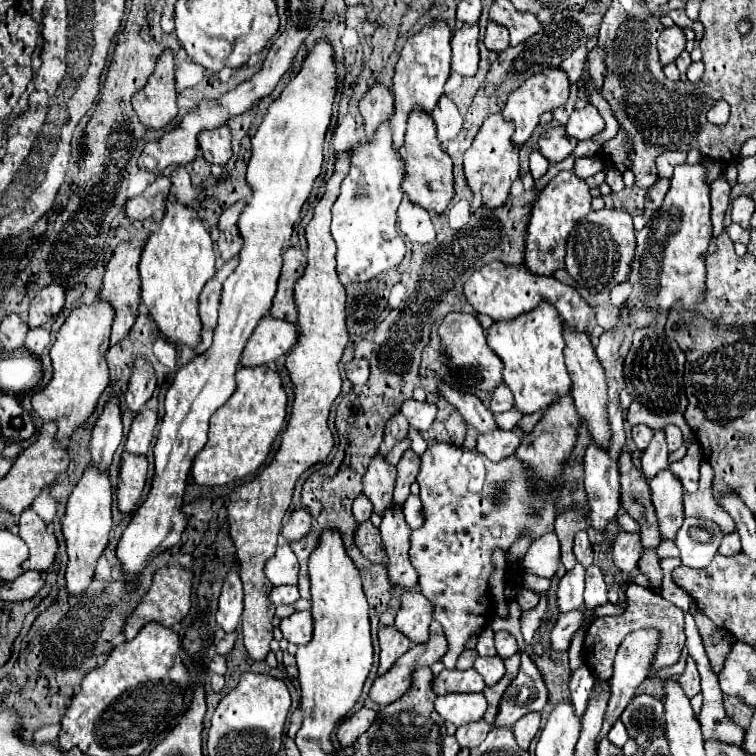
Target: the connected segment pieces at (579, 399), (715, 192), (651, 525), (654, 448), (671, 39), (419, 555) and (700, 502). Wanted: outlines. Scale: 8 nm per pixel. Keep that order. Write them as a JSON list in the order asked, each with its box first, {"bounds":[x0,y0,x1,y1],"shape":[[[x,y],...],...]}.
[{"bounds":[564,324,608,444],"shape":[[[564,324],[564,340],[566,340],[566,348],[564,348],[564,358],[566,358],[566,368],[572,380],[572,396],[578,408],[580,418],[588,424],[590,430],[590,438],[594,438],[598,444],[608,444],[608,418],[606,418],[606,378],[604,378],[604,370],[594,354],[594,346],[590,342],[590,336],[586,332],[580,330],[570,330],[570,326]]]},{"bounds":[710,176,730,238],"shape":[[[718,176],[710,186],[710,198],[712,198],[712,224],[714,224],[714,238],[722,232],[724,224],[724,212],[728,208],[730,200],[730,184],[724,176]]]},{"bounds":[618,448,660,548],"shape":[[[624,448],[620,454],[618,462],[620,470],[620,502],[622,508],[640,522],[640,538],[644,548],[648,546],[658,546],[660,544],[660,534],[658,534],[658,520],[654,514],[654,506],[650,500],[650,488],[646,484],[646,478],[642,472],[634,466],[630,452]]]},{"bounds":[642,430,668,478],"shape":[[[656,430],[650,446],[642,454],[642,472],[646,478],[654,478],[660,470],[668,468],[668,448],[666,448],[666,438],[664,430]]]},{"bounds":[658,26,686,64],"shape":[[[680,26],[666,28],[660,38],[658,38],[658,52],[660,52],[660,62],[670,64],[678,58],[678,54],[686,48],[686,36]]]},{"bounds":[410,442,560,670],"shape":[[[444,442],[428,446],[422,454],[422,468],[416,480],[420,484],[426,522],[412,532],[410,560],[418,568],[420,592],[434,604],[434,620],[444,628],[448,652],[442,656],[442,662],[452,670],[470,634],[484,630],[492,618],[488,586],[494,570],[490,562],[492,550],[496,546],[508,550],[522,530],[528,530],[532,538],[552,532],[554,502],[560,490],[554,486],[544,510],[532,514],[528,504],[534,498],[534,482],[520,460],[510,456],[494,464],[476,450]]]},{"bounds":[684,462,736,534],"shape":[[[704,462],[700,466],[700,480],[698,480],[698,490],[688,494],[684,492],[684,514],[686,516],[698,516],[698,518],[708,518],[716,522],[724,534],[730,534],[736,530],[736,524],[732,522],[730,514],[724,512],[722,506],[718,506],[712,500],[712,468]]]}]

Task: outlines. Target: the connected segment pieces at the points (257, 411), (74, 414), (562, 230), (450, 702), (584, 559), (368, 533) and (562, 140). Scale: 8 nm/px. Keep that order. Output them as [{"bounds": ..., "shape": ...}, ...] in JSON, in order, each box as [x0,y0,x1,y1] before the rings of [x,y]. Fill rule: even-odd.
[{"bounds":[192,366,286,486],"shape":[[[268,366],[244,368],[236,372],[236,394],[210,418],[206,446],[196,454],[192,478],[200,486],[226,486],[256,472],[272,452],[286,420],[286,392],[276,370]]]},{"bounds":[32,302,112,440],"shape":[[[92,302],[90,306],[80,306],[70,312],[66,322],[56,334],[56,342],[50,348],[50,358],[54,366],[54,374],[50,384],[32,396],[34,412],[44,420],[54,420],[58,424],[56,440],[70,438],[80,424],[88,420],[94,412],[100,394],[110,382],[106,352],[110,342],[110,326],[112,326],[112,306],[106,302]]]},{"bounds":[524,172,590,276],"shape":[[[558,172],[540,192],[528,224],[528,236],[526,236],[526,260],[524,264],[534,274],[552,276],[554,270],[564,268],[564,256],[566,256],[566,238],[574,224],[590,212],[590,188],[586,180],[576,178],[572,172]]]},{"bounds":[436,694,486,724],"shape":[[[446,694],[446,696],[438,696],[436,700],[436,712],[456,724],[470,724],[476,722],[484,716],[486,712],[486,698],[484,694]]]},{"bounds":[574,532,592,568],"shape":[[[586,532],[576,534],[576,538],[574,538],[574,556],[584,568],[588,568],[592,564],[592,544],[590,544]]]},{"bounds":[356,520,384,564],"shape":[[[368,520],[356,526],[356,546],[360,548],[360,552],[374,564],[384,562],[384,546],[382,546],[382,538],[380,538],[380,530]]]},{"bounds":[538,126,576,162],"shape":[[[552,126],[546,128],[540,138],[538,138],[538,146],[540,146],[540,154],[544,158],[548,158],[550,162],[560,162],[564,158],[568,158],[572,154],[572,150],[576,148],[574,138],[568,138],[566,128],[564,126]]]}]

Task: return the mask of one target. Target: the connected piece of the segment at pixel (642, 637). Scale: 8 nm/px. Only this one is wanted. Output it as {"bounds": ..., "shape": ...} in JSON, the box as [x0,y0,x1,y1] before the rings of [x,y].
{"bounds":[596,630,658,742],"shape":[[[636,630],[636,632],[628,634],[624,638],[624,642],[620,644],[618,654],[614,658],[614,674],[608,680],[610,682],[610,700],[608,700],[608,708],[606,708],[606,714],[604,714],[604,724],[602,724],[602,730],[596,738],[596,742],[600,742],[608,734],[608,730],[614,726],[614,722],[620,718],[620,714],[624,712],[628,702],[632,700],[636,688],[644,682],[644,678],[648,674],[648,668],[652,664],[652,658],[656,654],[656,644],[658,644],[656,630]]]}

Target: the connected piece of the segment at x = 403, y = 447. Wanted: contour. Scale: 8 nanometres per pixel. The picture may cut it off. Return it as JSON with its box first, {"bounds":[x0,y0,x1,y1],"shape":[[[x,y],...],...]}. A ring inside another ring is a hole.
{"bounds":[386,436,410,464],"shape":[[[406,436],[402,442],[398,442],[390,452],[388,452],[388,456],[386,456],[386,460],[390,462],[390,464],[398,464],[398,460],[402,458],[402,454],[406,452],[410,448],[410,438]]]}

